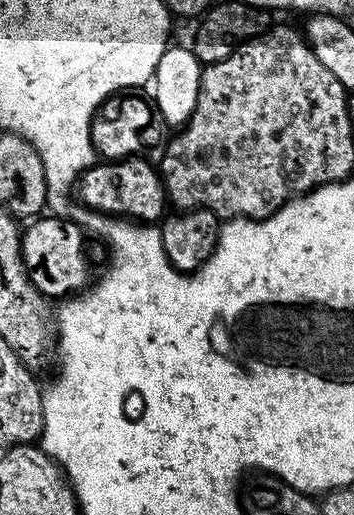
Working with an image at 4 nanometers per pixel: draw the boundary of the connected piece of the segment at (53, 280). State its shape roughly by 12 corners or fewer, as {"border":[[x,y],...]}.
{"border":[[58,215],[21,230],[21,262],[47,299],[91,284],[87,238]]}

